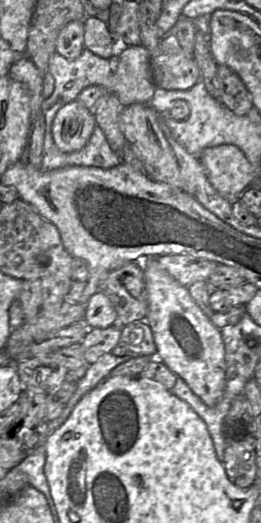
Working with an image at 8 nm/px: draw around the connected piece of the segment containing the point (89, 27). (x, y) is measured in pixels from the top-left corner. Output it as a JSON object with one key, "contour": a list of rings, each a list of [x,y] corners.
{"contour":[[[97,17],[85,18],[84,22],[84,48],[104,59],[118,57],[120,53],[129,48],[120,39],[113,35],[108,25]]]}

